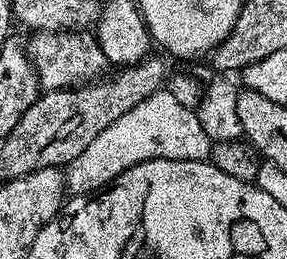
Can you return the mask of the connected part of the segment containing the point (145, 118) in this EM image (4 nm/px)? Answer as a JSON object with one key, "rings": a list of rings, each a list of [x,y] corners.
{"rings":[[[161,88],[146,96],[142,104],[134,104],[126,116],[118,116],[106,132],[99,136],[74,160],[63,167],[64,188],[69,195],[92,196],[109,187],[117,176],[146,160],[205,161],[213,153],[214,143],[202,128],[197,111],[181,104],[168,89]]]}

